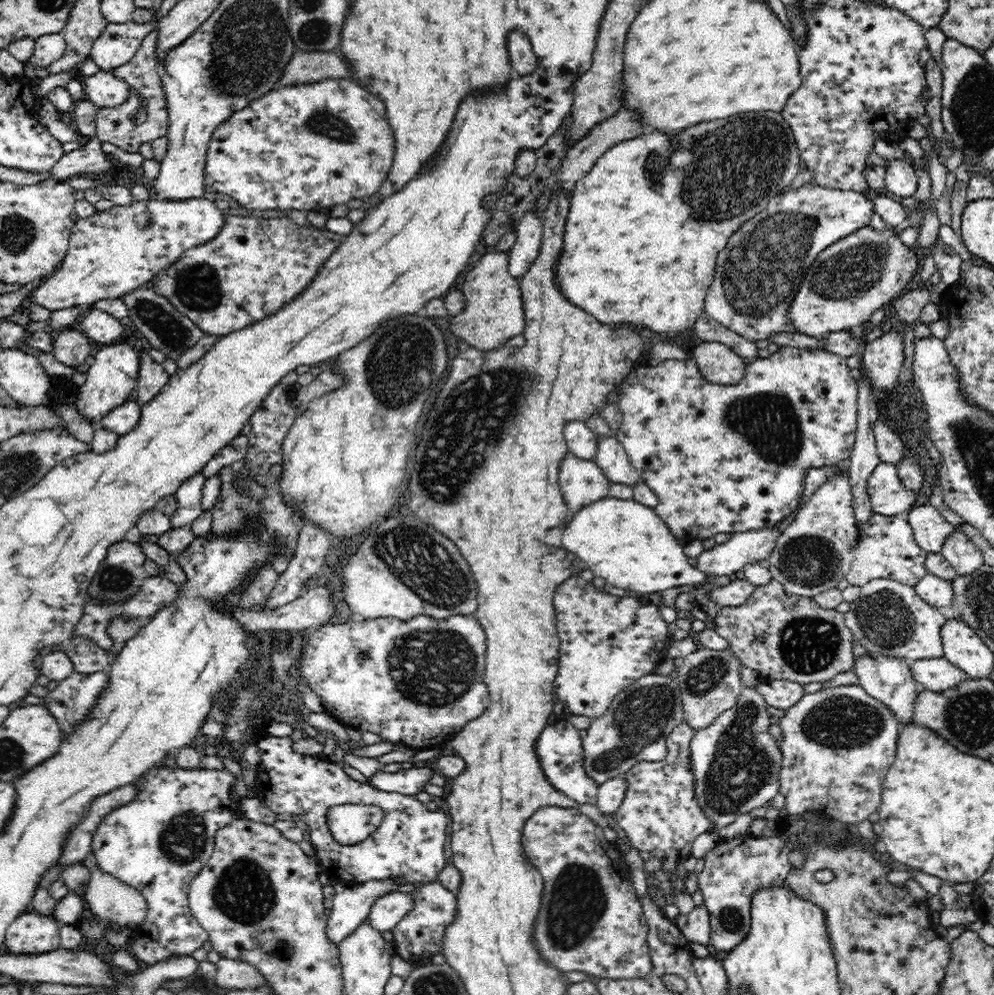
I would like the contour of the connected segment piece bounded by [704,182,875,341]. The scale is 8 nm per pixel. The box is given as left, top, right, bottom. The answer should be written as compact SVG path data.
M806 183L794 192L782 191L762 212L743 224L718 256L714 281L708 287L704 312L726 328L751 341L767 340L776 332L793 332L787 315L794 294L802 283L805 268L836 241L870 224L875 213L874 201L864 193L836 191Z

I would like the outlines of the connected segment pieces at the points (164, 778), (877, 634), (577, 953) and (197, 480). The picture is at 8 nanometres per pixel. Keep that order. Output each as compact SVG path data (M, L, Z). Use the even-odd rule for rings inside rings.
M156 767L138 782L134 800L112 808L112 812L103 816L102 822L90 837L91 850L98 861L97 867L137 888L146 899L147 917L133 929L128 944L128 949L132 950L131 954L135 959L153 965L170 957L191 955L194 950L209 942L206 929L190 912L188 890L194 877L211 858L215 834L242 816L242 799L234 795L236 782L236 775L226 768Z
M869 580L861 587L860 596L851 602L852 606L844 616L855 640L860 642L867 652L912 661L943 656L940 631L947 620L944 611L920 598L915 587L895 580Z
M543 807L532 812L532 816L524 822L520 843L528 861L544 879L540 910L530 932L540 959L563 973L580 970L601 979L630 979L648 974L652 963L642 903L634 891L624 856L614 843L604 837L602 829L577 807Z
M203 471L195 473L173 494L177 504L176 511L170 516L173 528L189 526L205 512L202 508L202 490L206 479Z

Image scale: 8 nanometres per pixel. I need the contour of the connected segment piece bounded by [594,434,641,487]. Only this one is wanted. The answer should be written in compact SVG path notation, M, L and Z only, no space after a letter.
M615 435L599 437L594 461L611 482L634 486L640 482L641 476L637 468L630 462L622 443Z

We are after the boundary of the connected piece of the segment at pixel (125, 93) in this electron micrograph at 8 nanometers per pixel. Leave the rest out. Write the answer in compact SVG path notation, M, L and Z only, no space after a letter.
M109 71L87 76L83 84L84 98L90 99L98 109L122 106L133 94L132 86Z

